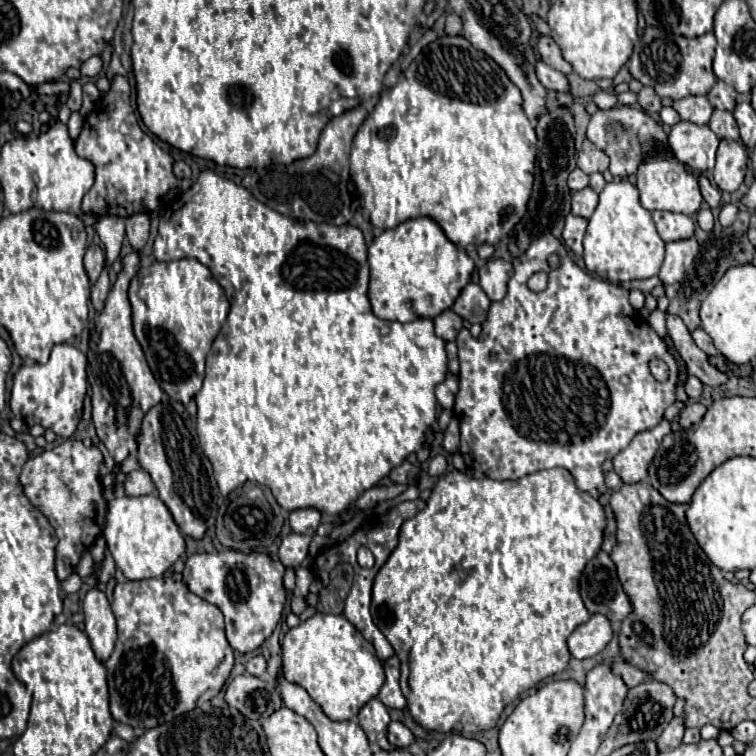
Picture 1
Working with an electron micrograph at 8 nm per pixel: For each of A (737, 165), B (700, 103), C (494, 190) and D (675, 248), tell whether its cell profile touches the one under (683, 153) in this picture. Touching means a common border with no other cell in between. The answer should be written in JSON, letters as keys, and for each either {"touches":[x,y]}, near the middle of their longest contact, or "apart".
{"A":{"touches":[715,156]},"B":{"touches":[694,123]},"C":"apart","D":"apart"}

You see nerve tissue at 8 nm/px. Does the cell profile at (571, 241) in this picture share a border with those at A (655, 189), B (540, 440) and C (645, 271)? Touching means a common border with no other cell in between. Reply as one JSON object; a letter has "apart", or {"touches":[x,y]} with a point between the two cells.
{"A":"apart","B":{"touches":[565,246]},"C":{"touches":[583,237]}}

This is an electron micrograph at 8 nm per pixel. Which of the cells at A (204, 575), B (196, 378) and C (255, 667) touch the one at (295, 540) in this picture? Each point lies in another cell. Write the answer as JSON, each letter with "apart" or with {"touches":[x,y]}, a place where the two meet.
{"A":{"touches":[280,562]},"B":"apart","C":"apart"}

